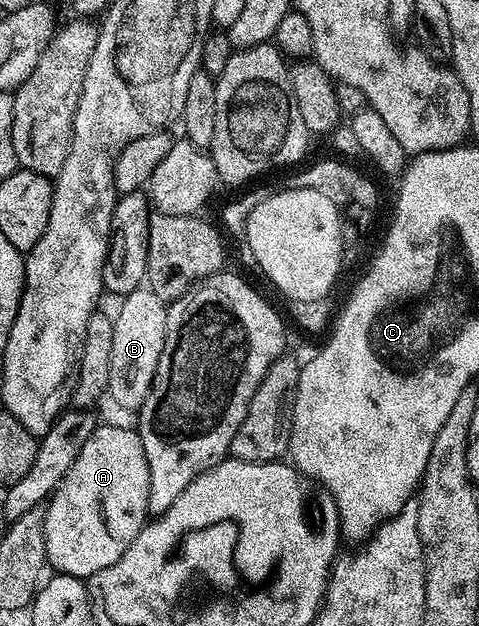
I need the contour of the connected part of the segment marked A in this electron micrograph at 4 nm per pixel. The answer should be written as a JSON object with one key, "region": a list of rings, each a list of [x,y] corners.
{"region":[[[98,425],[92,436],[84,440],[84,448],[80,448],[80,456],[72,460],[72,468],[68,468],[68,472],[45,503],[44,548],[49,569],[88,580],[96,572],[100,572],[100,568],[108,568],[108,564],[116,564],[116,560],[124,556],[124,548],[128,548],[128,544],[136,540],[136,536],[148,521],[149,483],[148,456],[144,456],[144,444],[140,440],[137,429]]]}

